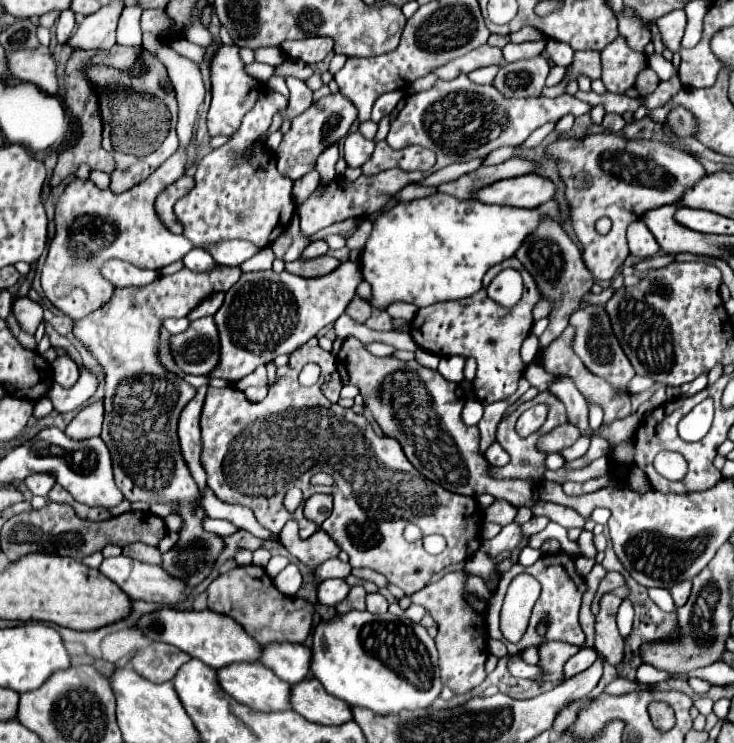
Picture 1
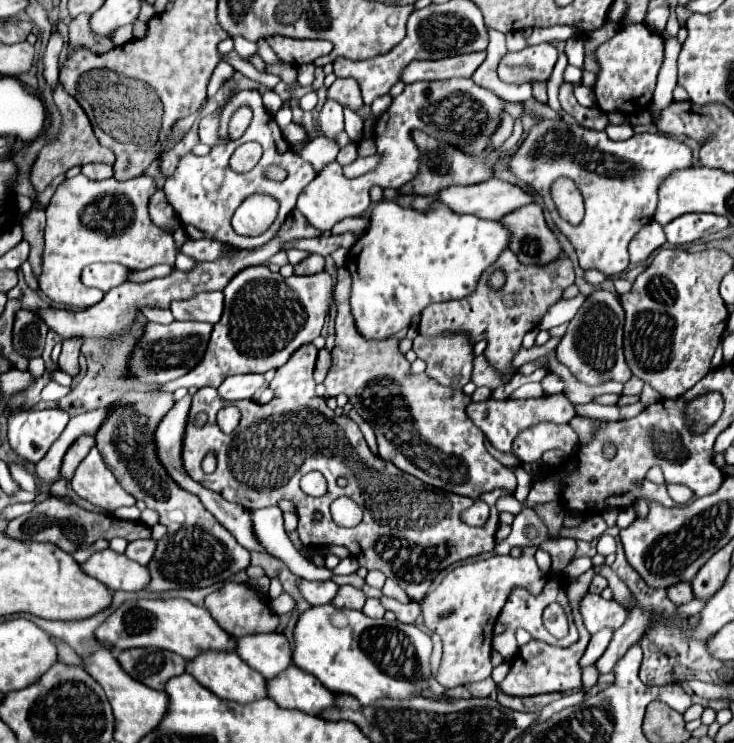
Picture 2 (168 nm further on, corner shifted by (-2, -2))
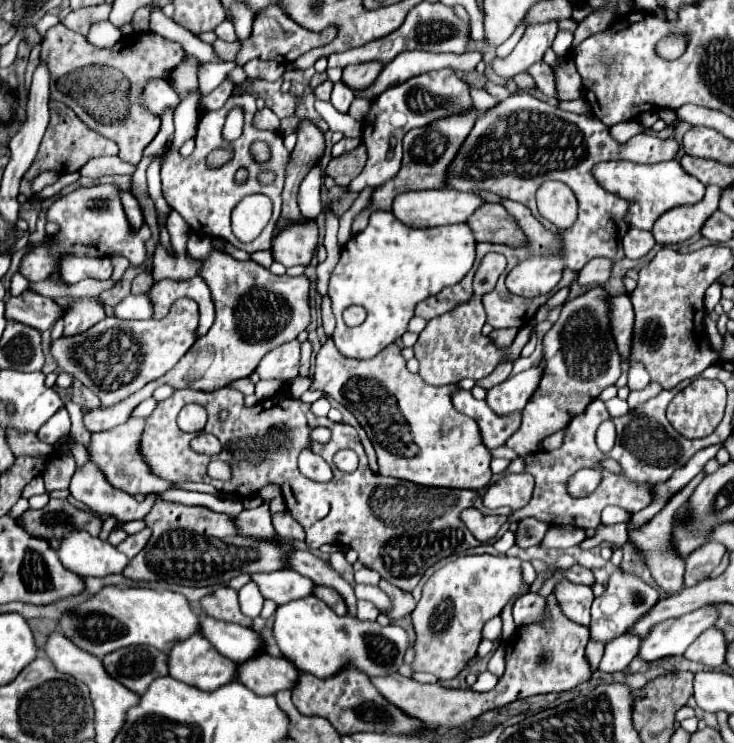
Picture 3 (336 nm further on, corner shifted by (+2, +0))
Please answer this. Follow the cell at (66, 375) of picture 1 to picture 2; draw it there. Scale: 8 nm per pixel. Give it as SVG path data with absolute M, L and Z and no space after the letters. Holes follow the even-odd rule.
M70 338L70 340L64 340L62 344L62 354L60 354L60 370L66 372L68 376L78 376L80 374L80 364L78 364L78 356L80 356L80 346L82 346L84 340L80 338Z

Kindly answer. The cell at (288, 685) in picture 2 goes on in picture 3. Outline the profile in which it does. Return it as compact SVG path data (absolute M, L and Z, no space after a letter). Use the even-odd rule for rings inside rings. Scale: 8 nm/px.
M266 652L256 654L242 664L236 664L236 682L244 684L258 696L270 696L280 690L290 690L296 684L298 670L286 658L274 658Z

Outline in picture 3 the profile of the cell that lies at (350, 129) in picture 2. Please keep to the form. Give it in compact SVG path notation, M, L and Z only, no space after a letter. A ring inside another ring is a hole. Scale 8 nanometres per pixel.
M342 80L334 82L334 88L332 88L332 106L338 110L338 112L348 112L350 104L354 100L354 92L350 88L346 88L346 84Z

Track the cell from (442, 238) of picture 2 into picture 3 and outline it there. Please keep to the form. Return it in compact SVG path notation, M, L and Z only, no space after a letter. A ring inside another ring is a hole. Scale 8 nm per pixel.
M374 212L370 216L366 230L362 230L358 236L352 236L344 244L340 260L330 274L328 296L332 302L332 312L336 316L336 328L332 334L336 348L346 358L366 360L376 356L378 352L382 352L384 346L396 342L408 330L408 322L414 316L414 308L418 302L438 294L446 286L458 284L466 276L466 272L472 268L474 256L476 256L476 240L472 236L472 230L466 224L436 226L436 228L408 228L402 222L398 222L392 216L392 212ZM352 304L358 304L366 310L366 320L354 328L346 326L342 320L344 308Z

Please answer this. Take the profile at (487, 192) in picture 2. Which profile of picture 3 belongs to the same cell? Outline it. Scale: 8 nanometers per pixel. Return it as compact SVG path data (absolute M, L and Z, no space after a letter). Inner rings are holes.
M422 190L422 192L402 192L396 196L392 204L392 214L402 224L408 224L410 228L434 228L444 224L458 224L464 222L474 210L482 206L482 200L474 192L458 192L458 190Z

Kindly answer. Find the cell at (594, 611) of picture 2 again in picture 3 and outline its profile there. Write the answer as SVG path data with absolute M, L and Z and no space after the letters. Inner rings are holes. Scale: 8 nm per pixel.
M562 580L554 586L554 596L556 596L564 616L568 616L570 620L574 620L576 624L582 624L582 626L590 624L590 604L594 600L590 586L572 584L568 580Z

